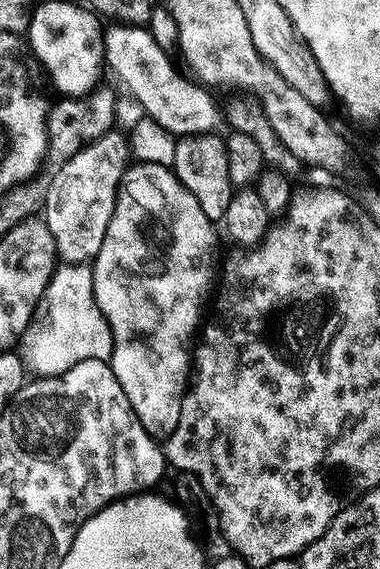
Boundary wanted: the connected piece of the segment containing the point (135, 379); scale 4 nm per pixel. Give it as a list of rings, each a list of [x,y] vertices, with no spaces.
[[[190,193],[190,234],[174,234],[174,246],[164,246],[164,262],[150,262],[150,278],[92,278],[96,303],[112,329],[110,365],[114,376],[118,376],[118,384],[122,384],[122,392],[126,392],[126,400],[130,400],[130,408],[134,408],[142,428],[157,440],[170,437],[174,428],[178,428],[178,412],[182,412],[182,400],[190,385],[194,339],[218,278],[216,230]]]

